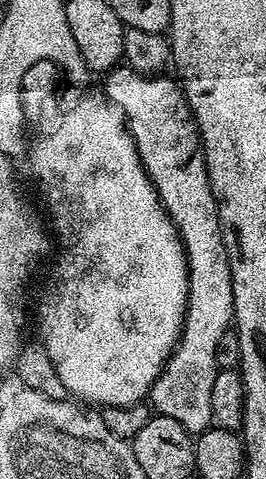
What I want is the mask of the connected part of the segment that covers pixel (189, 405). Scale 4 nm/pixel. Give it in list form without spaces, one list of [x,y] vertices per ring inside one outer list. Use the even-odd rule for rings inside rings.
[[[121,64],[115,70],[107,71],[105,78],[108,79],[104,82],[102,94],[124,115],[124,121],[127,122],[128,130],[136,144],[140,163],[150,176],[164,211],[176,226],[188,261],[188,307],[184,313],[184,331],[180,333],[180,341],[176,343],[176,350],[164,365],[164,371],[160,373],[158,380],[154,380],[150,405],[156,414],[170,416],[170,420],[178,420],[178,424],[182,424],[182,428],[186,428],[189,434],[199,436],[213,425],[210,392],[214,389],[214,376],[218,369],[218,340],[222,340],[222,336],[226,336],[226,332],[233,329],[236,317],[234,284],[230,276],[230,260],[226,244],[222,240],[216,197],[210,188],[204,146],[200,143],[200,130],[196,126],[196,118],[188,107],[179,81],[175,77],[164,77],[140,74],[137,70],[131,70],[127,64]]]

